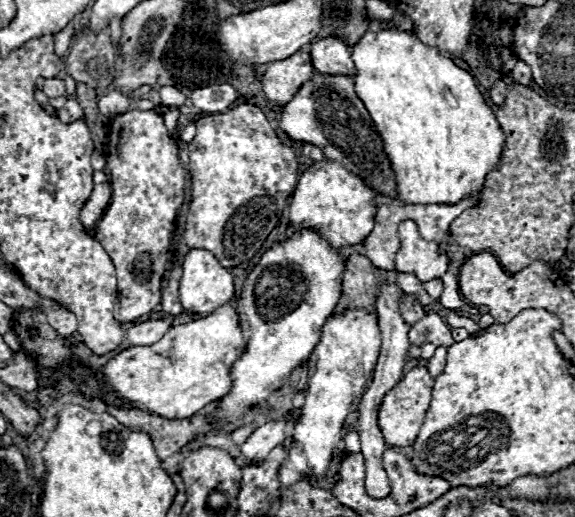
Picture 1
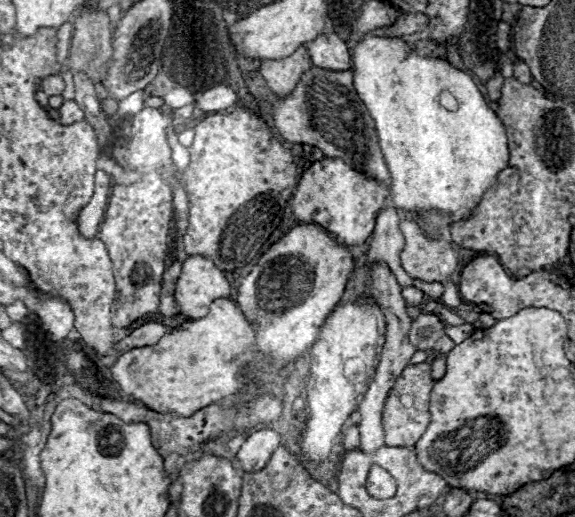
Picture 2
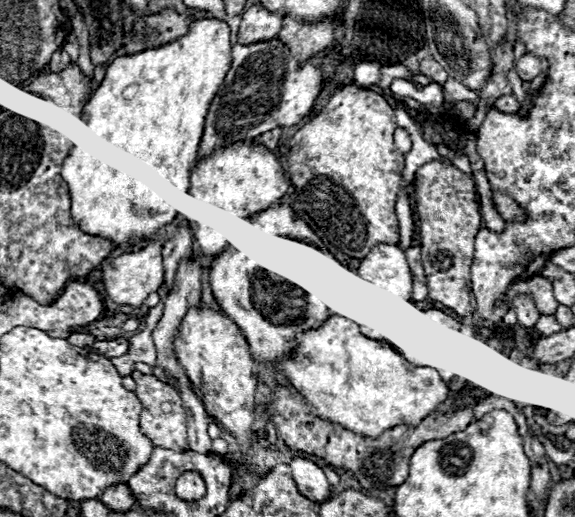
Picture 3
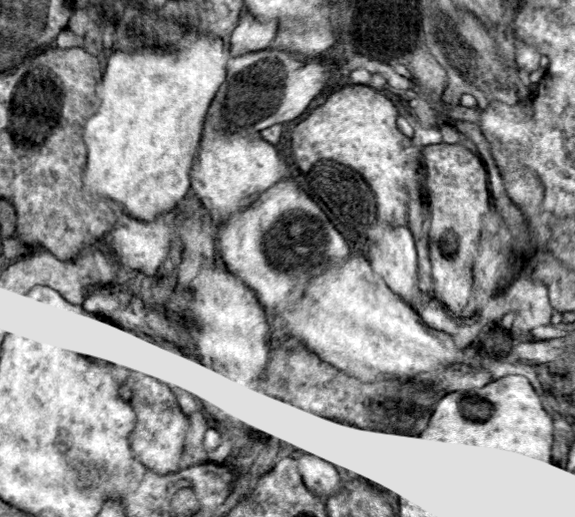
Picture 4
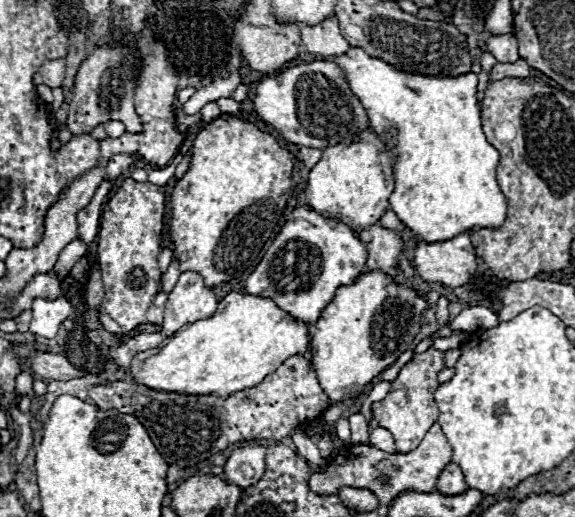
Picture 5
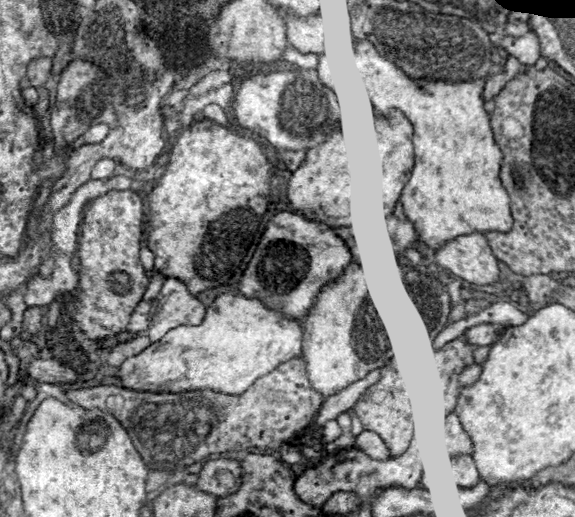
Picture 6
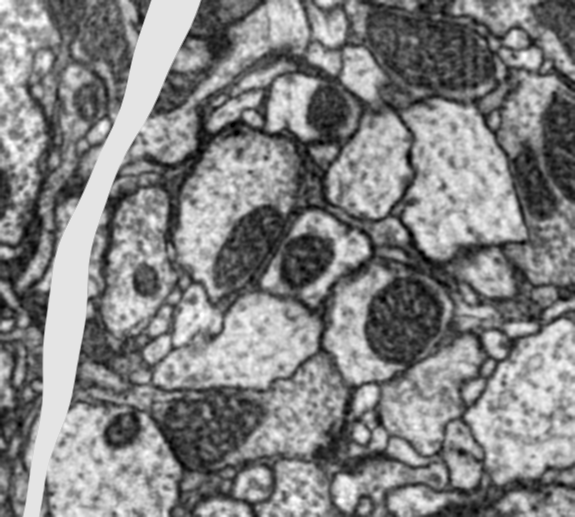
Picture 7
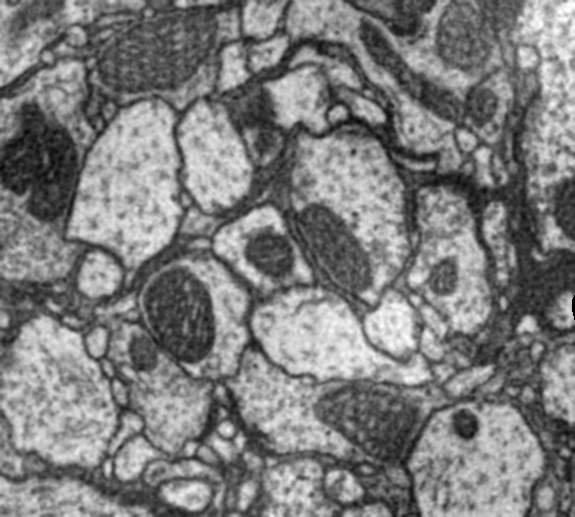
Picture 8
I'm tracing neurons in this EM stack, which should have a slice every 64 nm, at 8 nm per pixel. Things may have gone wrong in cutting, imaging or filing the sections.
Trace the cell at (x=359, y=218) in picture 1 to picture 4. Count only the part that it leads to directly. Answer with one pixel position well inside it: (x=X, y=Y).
(x=231, y=171)

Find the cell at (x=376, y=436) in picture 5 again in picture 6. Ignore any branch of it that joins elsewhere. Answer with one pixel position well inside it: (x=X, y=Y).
(x=372, y=445)

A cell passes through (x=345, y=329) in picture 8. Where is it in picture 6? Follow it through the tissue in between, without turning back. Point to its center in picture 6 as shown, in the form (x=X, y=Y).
(x=241, y=339)

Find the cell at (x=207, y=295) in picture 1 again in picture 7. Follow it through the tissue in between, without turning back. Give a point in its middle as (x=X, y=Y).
(x=194, y=314)

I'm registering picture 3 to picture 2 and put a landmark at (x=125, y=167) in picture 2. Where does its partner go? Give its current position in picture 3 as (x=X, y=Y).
(x=457, y=150)

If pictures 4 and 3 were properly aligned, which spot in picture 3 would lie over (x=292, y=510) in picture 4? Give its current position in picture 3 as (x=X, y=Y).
(x=287, y=516)

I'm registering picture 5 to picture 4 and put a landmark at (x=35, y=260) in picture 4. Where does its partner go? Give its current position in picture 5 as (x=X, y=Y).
(x=548, y=283)

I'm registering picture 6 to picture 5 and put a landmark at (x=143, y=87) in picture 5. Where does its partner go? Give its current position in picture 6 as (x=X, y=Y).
(x=129, y=90)

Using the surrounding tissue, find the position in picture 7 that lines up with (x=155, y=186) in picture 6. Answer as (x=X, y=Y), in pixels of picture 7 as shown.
(x=186, y=185)

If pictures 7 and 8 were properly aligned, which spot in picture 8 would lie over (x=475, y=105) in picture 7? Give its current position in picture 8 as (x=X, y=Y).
(x=115, y=100)

